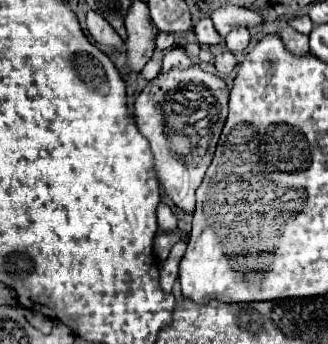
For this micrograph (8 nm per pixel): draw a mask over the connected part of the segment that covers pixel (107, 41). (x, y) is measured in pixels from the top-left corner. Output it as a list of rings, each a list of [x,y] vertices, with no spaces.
[[[88,11],[88,15],[86,15],[86,27],[88,27],[88,33],[92,35],[92,39],[96,43],[118,47],[118,33],[96,11]]]

